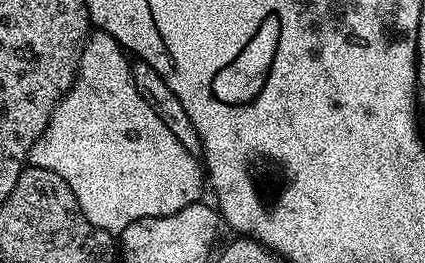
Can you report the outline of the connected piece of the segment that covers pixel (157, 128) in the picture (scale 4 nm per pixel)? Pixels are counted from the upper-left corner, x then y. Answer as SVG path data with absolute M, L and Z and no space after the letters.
M101 30L91 31L78 63L78 73L74 79L74 84L66 91L66 95L54 108L54 113L51 114L48 126L42 132L42 136L36 138L36 142L30 151L29 163L35 168L52 170L56 174L60 174L60 178L64 178L64 182L68 182L72 194L76 194L76 202L80 202L80 210L88 218L88 222L92 222L92 226L111 234L120 234L128 225L140 218L176 214L180 210L184 210L184 206L192 206L203 199L204 168L199 157L193 156L188 150L184 150L184 146L180 146L176 134L172 134L172 130L168 130L168 126L164 126L164 122L160 122L156 110L152 110L152 106L148 106L148 102L144 102L144 98L140 98L140 90L134 84L131 57L127 55L122 45L116 42L116 38L112 38L107 32Z

